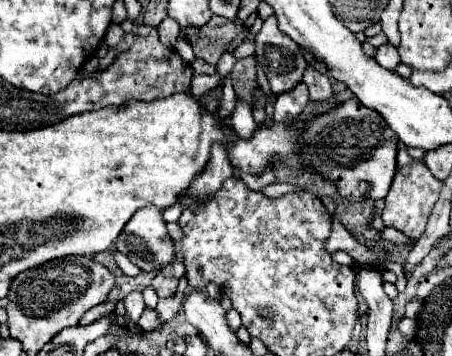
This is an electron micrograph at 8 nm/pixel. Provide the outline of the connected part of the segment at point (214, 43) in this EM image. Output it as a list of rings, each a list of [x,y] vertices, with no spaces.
[[[213,16],[211,20],[215,22],[207,22],[199,28],[181,28],[181,32],[185,34],[189,46],[193,48],[195,58],[205,60],[207,64],[217,64],[221,54],[227,50],[227,46],[231,44],[231,40],[241,32],[243,22],[235,20],[227,20],[221,16]]]

